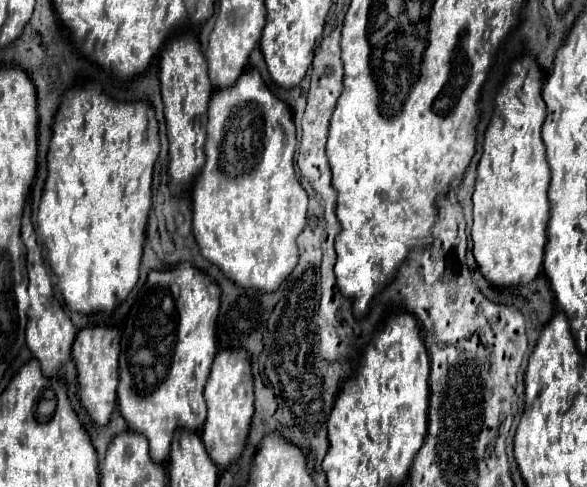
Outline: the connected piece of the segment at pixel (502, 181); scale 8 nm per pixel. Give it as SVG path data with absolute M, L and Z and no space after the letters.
M518 58L510 68L510 76L506 76L496 92L494 114L484 134L484 152L472 198L472 252L482 276L494 286L526 284L542 268L548 222L546 190L550 184L546 150L540 138L546 120L542 86L544 72L536 64L536 58Z

